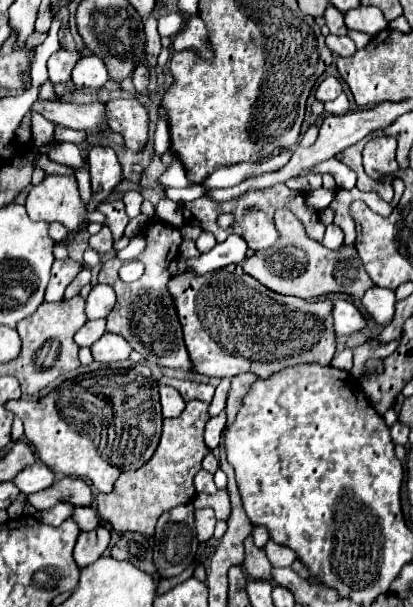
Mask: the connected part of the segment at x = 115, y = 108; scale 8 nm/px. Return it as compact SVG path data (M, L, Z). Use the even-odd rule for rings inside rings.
M118 98L106 104L108 126L122 134L130 150L142 150L148 140L148 112L136 98Z

